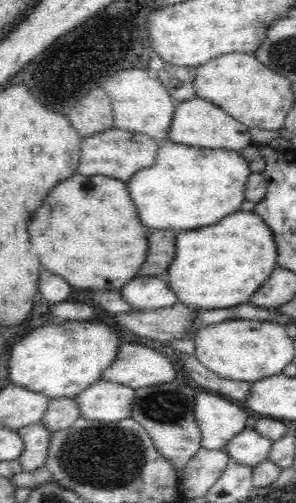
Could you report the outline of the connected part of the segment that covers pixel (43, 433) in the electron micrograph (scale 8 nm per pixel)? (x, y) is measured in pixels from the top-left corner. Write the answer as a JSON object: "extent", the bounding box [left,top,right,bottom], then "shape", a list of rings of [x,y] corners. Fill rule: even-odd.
{"extent":[18,423,55,472],"shape":[[[32,423],[19,429],[24,441],[24,450],[18,455],[18,462],[24,472],[32,472],[40,466],[45,466],[48,456],[49,438],[55,433],[45,424]]]}

